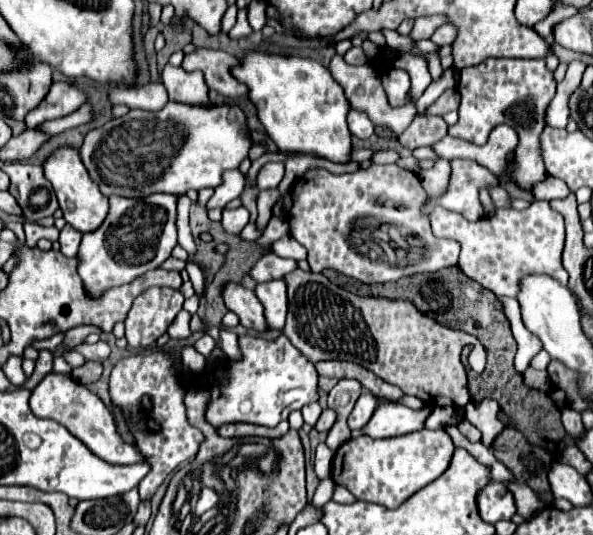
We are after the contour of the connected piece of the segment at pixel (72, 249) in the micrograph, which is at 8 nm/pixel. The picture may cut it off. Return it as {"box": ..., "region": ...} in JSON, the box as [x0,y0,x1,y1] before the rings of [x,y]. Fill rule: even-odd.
{"box":[59,224,81,258],"region":[[[69,224],[61,230],[61,236],[59,236],[59,244],[61,244],[61,252],[69,258],[75,258],[77,256],[77,250],[79,250],[79,242],[81,242],[81,234],[71,228]]]}

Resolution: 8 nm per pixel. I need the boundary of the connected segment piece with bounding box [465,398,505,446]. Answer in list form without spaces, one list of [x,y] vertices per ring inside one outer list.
[[[483,398],[481,402],[469,402],[465,406],[465,418],[477,426],[483,432],[483,444],[491,446],[493,438],[496,438],[505,428],[498,419],[499,405],[493,402],[493,398]]]

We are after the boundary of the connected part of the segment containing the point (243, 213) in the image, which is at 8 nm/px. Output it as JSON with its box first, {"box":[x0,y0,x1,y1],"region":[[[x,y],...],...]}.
{"box":[223,208,249,234],"region":[[[237,208],[237,210],[223,210],[223,228],[231,234],[239,234],[245,224],[249,222],[249,210],[247,208]]]}

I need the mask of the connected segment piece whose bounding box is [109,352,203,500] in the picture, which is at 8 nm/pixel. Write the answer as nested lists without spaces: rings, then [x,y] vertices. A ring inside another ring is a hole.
[[[153,352],[153,354],[137,354],[137,356],[129,356],[129,358],[121,358],[115,368],[111,370],[111,378],[109,378],[109,396],[111,402],[115,404],[115,408],[121,410],[125,424],[129,426],[133,438],[135,438],[135,446],[141,450],[141,454],[145,456],[145,460],[149,460],[149,474],[141,480],[139,484],[139,496],[141,500],[147,500],[155,494],[157,486],[185,460],[193,458],[203,442],[203,434],[193,428],[187,422],[185,416],[185,388],[181,386],[175,370],[173,370],[173,360],[179,354],[163,354],[163,352]]]

